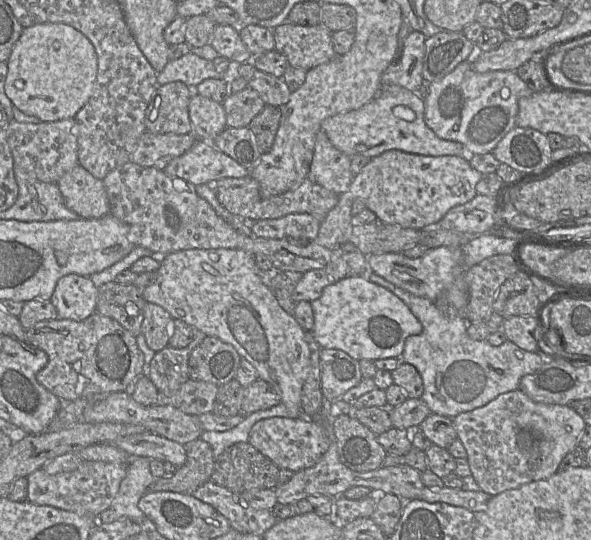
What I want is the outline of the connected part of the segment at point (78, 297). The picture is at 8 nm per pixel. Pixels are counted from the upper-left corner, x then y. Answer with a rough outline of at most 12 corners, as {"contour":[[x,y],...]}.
{"contour":[[78,274],[61,277],[50,302],[59,319],[96,312],[98,288]]}

